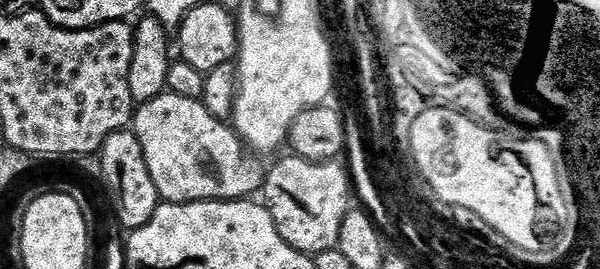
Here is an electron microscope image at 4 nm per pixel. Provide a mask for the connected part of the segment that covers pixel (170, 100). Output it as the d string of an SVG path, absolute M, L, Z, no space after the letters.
M164 91L157 99L144 101L136 108L133 114L133 131L141 143L141 151L145 151L145 163L149 167L149 175L153 175L153 183L157 187L159 196L164 202L173 205L184 205L190 201L238 201L240 199L250 198L262 190L263 178L265 176L264 166L261 167L254 161L256 158L245 148L243 138L235 132L234 128L228 122L218 121L216 117L209 115L209 111L203 106L202 101L185 99L181 95L173 95Z

